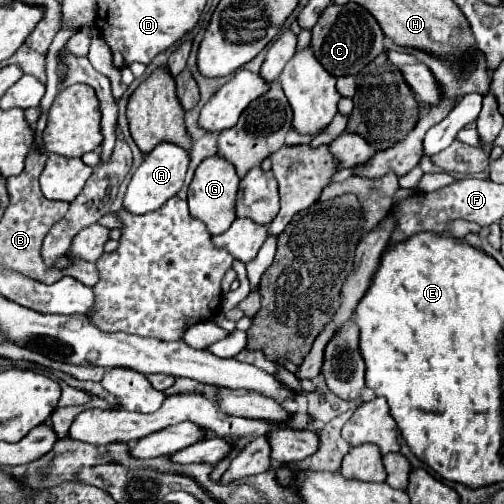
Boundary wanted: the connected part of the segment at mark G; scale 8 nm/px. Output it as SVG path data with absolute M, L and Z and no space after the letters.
M219 155L207 157L199 163L199 167L195 169L195 177L189 185L189 211L193 217L201 219L211 235L221 235L223 231L227 231L231 227L231 223L235 221L235 197L237 197L237 173L233 169L233 165L225 159L221 159Z

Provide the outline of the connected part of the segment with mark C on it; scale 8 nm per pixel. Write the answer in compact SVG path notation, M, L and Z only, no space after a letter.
M349 1L347 5L329 5L319 17L317 25L311 29L311 49L317 61L333 75L357 75L365 65L369 65L383 51L383 31L369 11L361 5Z

